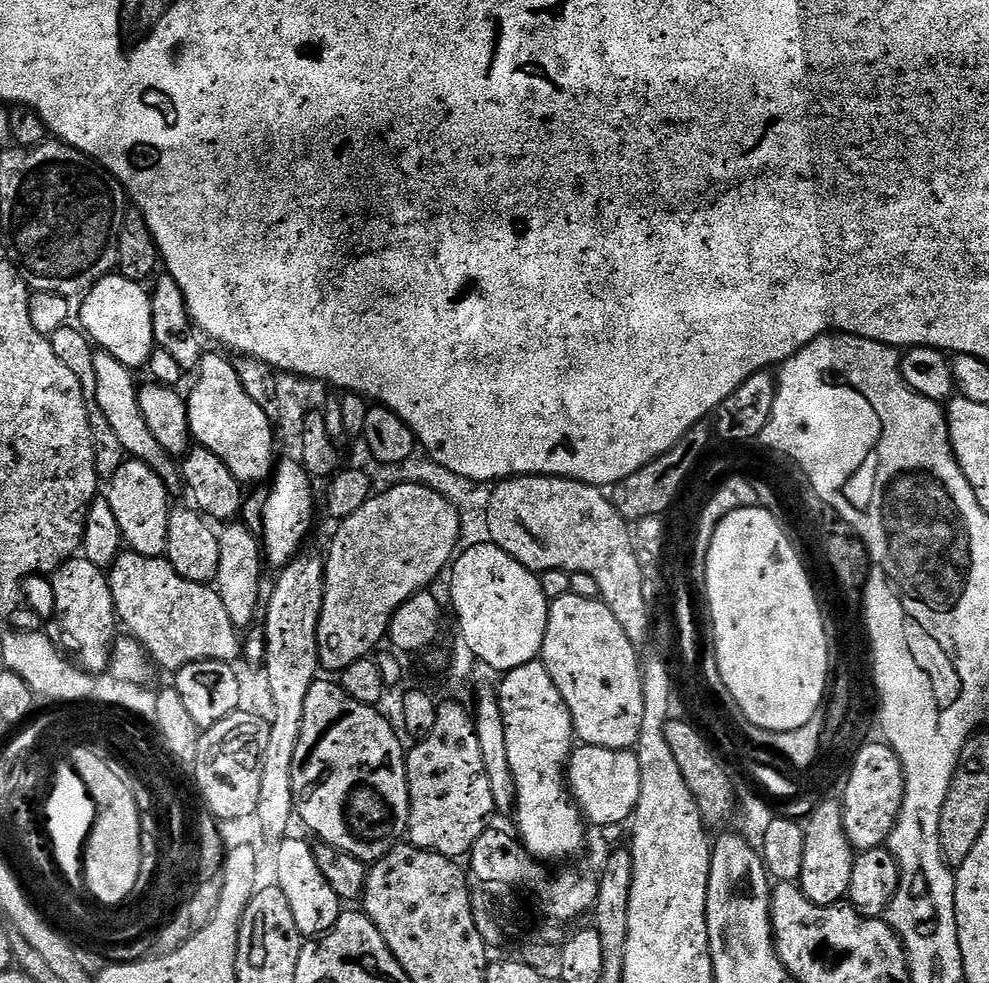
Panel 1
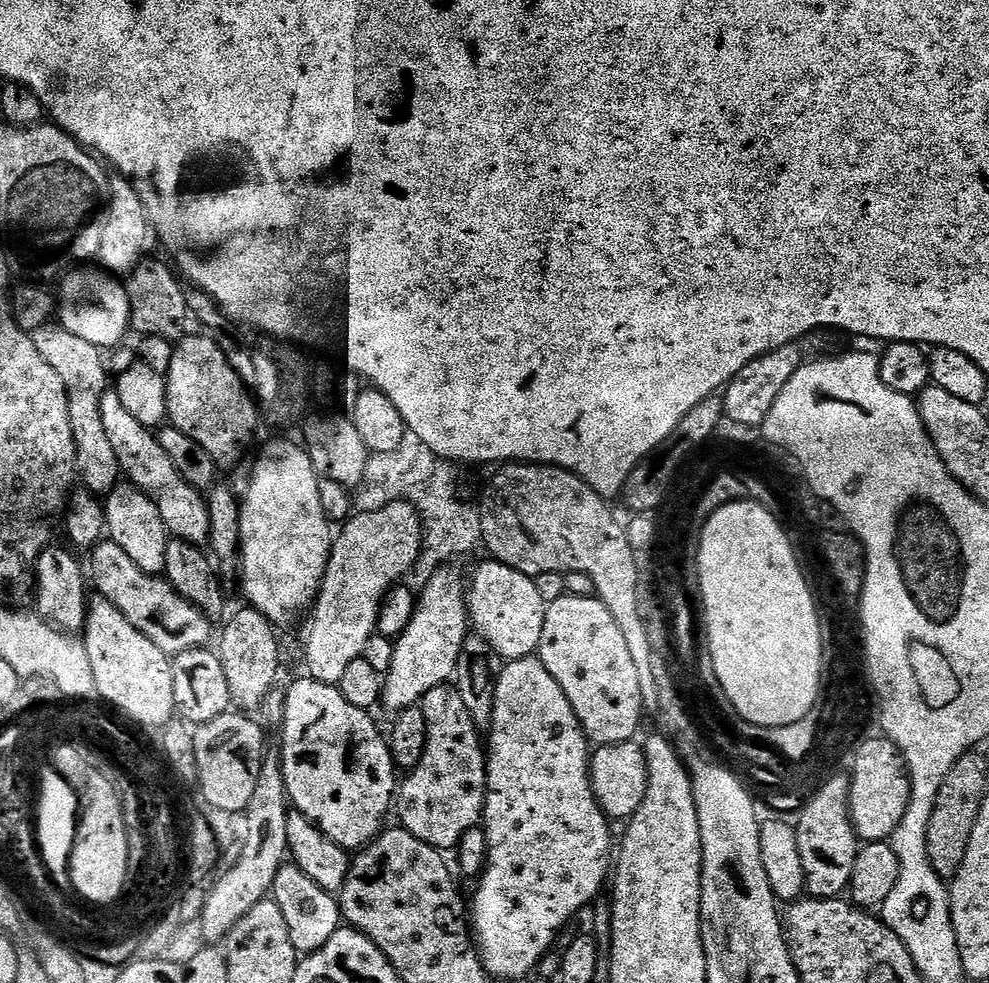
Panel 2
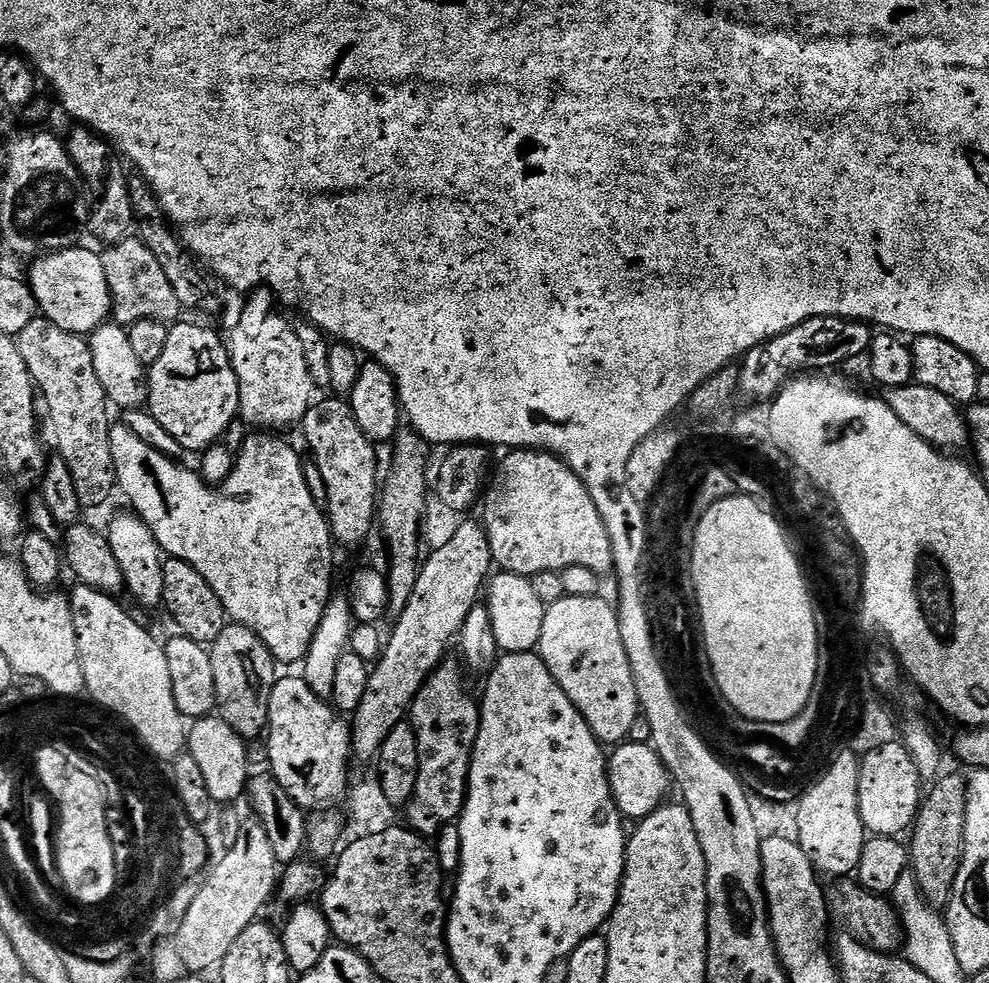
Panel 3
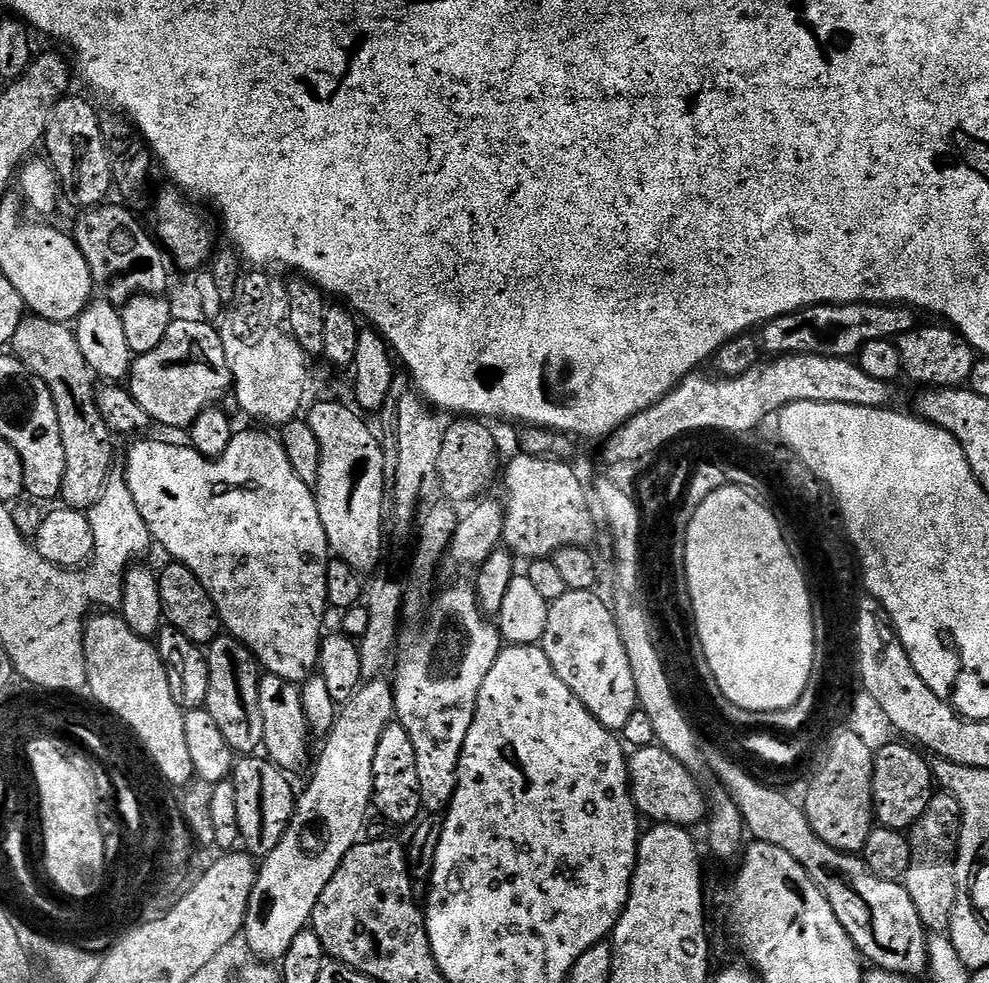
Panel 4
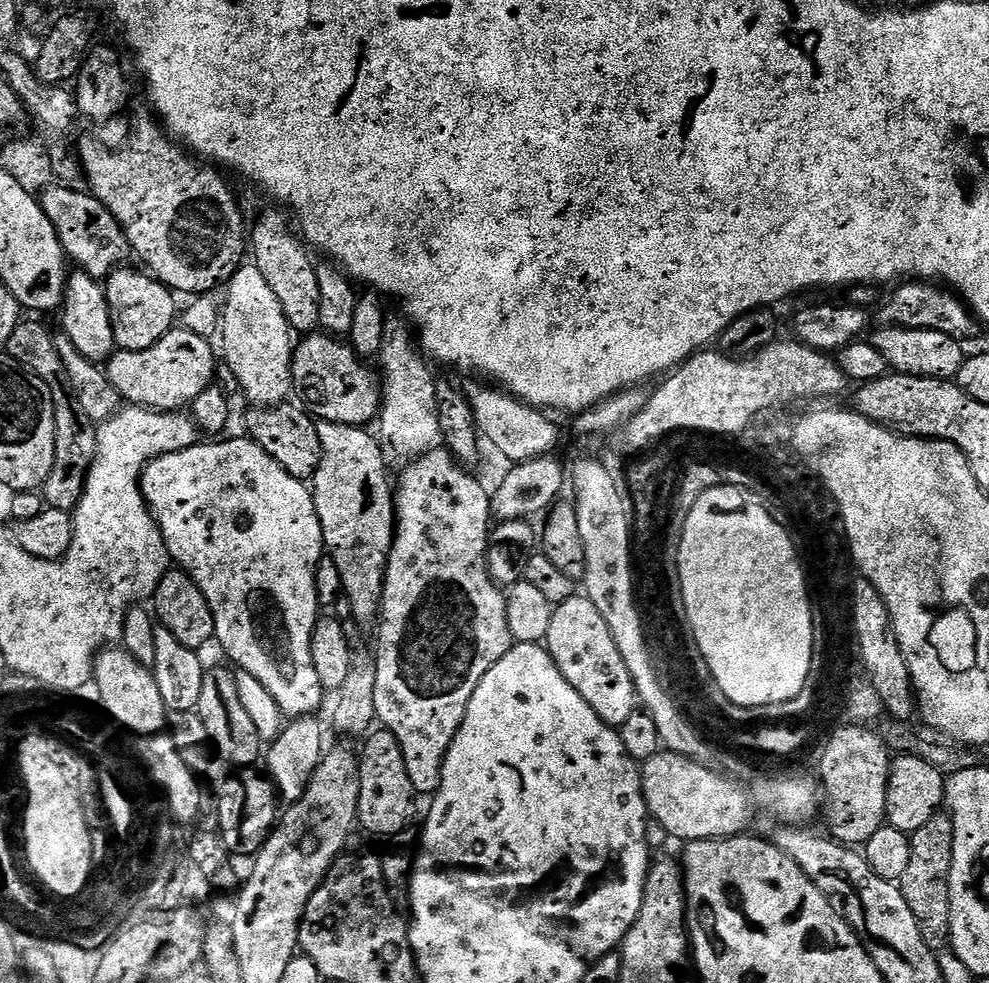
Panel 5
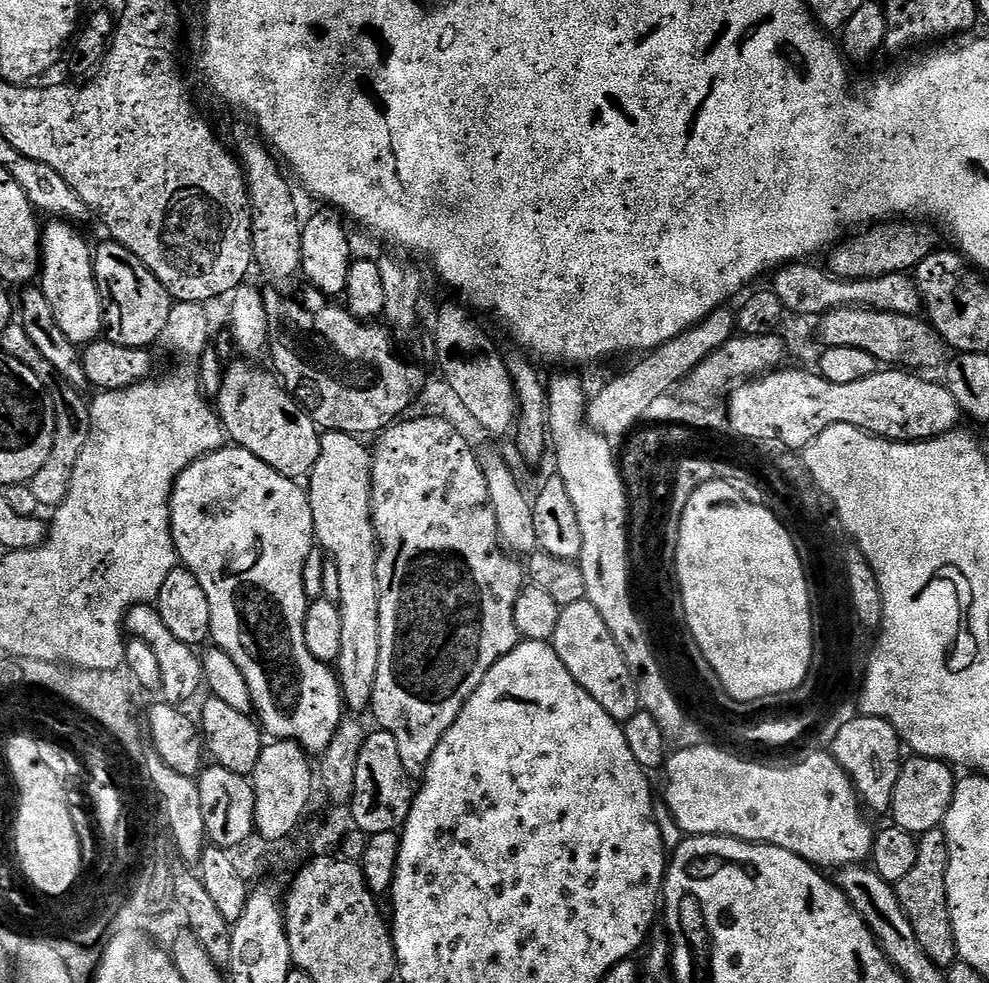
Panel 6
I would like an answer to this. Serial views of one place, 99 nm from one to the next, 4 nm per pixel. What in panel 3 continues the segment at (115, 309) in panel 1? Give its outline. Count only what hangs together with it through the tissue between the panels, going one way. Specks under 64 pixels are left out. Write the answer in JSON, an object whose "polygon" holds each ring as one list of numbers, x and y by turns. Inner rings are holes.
{"polygon":[[80,247,52,250,33,259,32,273,26,280,36,299,37,309,47,320,54,322,54,326,62,326,62,330,87,337,109,319,113,300,101,257]]}

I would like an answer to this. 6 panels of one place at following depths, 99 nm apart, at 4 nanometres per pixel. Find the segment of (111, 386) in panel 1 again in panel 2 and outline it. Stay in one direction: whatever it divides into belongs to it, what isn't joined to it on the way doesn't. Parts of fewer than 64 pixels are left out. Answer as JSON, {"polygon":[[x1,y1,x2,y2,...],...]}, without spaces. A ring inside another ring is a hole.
{"polygon":[[115,390,105,392,102,398,102,427,114,446,114,454,120,463,120,471,130,481,133,488,139,488,158,506,158,514,165,528,177,540,186,540,190,544,203,545,208,539,210,518,205,497,192,488,174,468,174,463,163,452,157,437,138,422,122,406]]}

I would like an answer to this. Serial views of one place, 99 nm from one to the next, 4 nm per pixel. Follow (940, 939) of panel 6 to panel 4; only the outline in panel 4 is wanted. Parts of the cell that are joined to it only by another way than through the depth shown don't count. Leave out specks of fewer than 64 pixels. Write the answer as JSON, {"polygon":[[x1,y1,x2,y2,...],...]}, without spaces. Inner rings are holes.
{"polygon":[[937,791,926,806,922,818,907,829,906,835,912,853,910,870,903,878,904,889,918,910,925,933,944,934,951,929,952,915,956,908,956,856,960,852,960,807,952,795]]}

